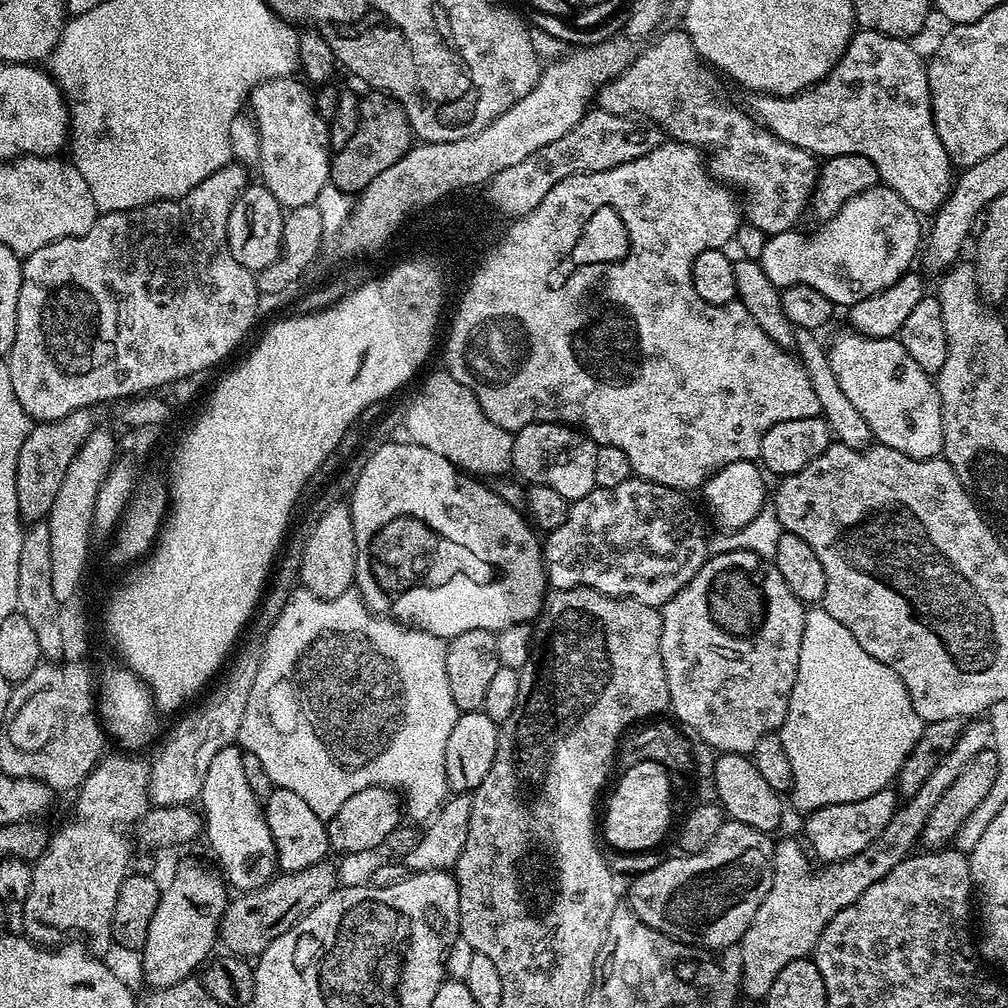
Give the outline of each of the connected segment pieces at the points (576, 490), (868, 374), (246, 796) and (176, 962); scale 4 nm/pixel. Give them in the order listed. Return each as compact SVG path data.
M531 424L512 437L512 466L528 484L550 486L569 502L596 489L596 441L566 424Z
M851 330L845 336L837 338L828 348L830 366L838 378L838 386L842 386L846 398L854 402L854 410L866 418L866 426L870 426L875 443L890 446L890 450L898 450L898 454L906 454L915 460L935 460L943 453L942 438L942 406L938 398L933 377L906 354L904 347L896 338L870 338Z
M236 744L214 754L210 770L206 770L206 782L202 782L198 804L202 809L208 844L220 863L219 871L233 889L236 887L240 892L249 892L261 888L277 875L274 838L264 817L261 801L254 798L250 785L246 783L246 774L242 770L242 751Z
M184 864L173 874L172 881L163 885L158 910L150 918L150 930L146 930L146 942L139 953L140 968L149 989L174 986L189 979L213 955L220 919L230 899L225 881L213 872L198 864Z

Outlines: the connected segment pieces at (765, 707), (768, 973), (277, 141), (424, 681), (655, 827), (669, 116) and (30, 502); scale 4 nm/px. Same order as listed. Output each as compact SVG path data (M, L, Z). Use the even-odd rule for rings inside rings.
M720 550L717 553L717 556L716 553L709 555L708 559L704 561L704 565L690 578L688 584L681 586L681 589L660 608L660 617L662 618L662 642L660 645L662 646L662 666L666 670L668 703L670 712L677 716L675 719L689 733L697 732L700 735L697 737L703 743L709 744L717 753L750 754L754 750L754 746L758 746L758 738L776 732L784 725L784 719L788 713L788 699L794 690L794 682L798 674L798 654L802 654L802 630L804 629L806 606L798 598L794 598L790 586L786 586L782 574L778 574L775 563L769 562L765 557L746 550L734 550L733 552Z
M969 719L958 742L954 742L954 750L946 754L946 758L936 767L934 774L930 774L930 778L922 782L922 787L897 807L890 822L886 822L886 830L882 830L882 834L878 834L878 838L874 838L874 842L870 842L866 850L850 858L812 868L813 861L799 839L775 841L772 854L772 885L766 898L762 898L762 906L758 906L758 914L754 914L752 925L746 930L738 945L742 962L740 991L745 997L767 997L770 986L774 986L774 978L782 974L785 966L790 966L790 962L795 960L811 957L815 953L818 938L830 922L830 918L834 918L838 910L846 910L846 906L853 904L870 885L878 882L878 878L886 878L886 874L890 874L890 870L894 870L898 862L908 857L915 849L912 847L920 840L922 830L926 826L926 818L930 818L934 806L938 806L938 801L942 799L942 794L946 794L946 790L957 780L958 774L962 774L962 770L970 766L976 755L982 754L982 750L991 746L991 720Z
M295 75L267 80L252 91L251 115L260 131L259 179L278 198L280 207L289 210L315 204L322 188L330 183L332 161L328 139L329 121L320 116L314 92Z
M303 586L297 587L296 591L290 594L286 606L282 606L282 614L272 623L271 628L267 629L265 636L268 637L264 640L264 652L259 653L258 674L254 678L254 686L250 686L246 714L242 714L238 744L243 751L252 752L262 761L262 767L266 774L270 774L275 787L294 790L294 794L298 794L298 798L302 798L302 802L306 802L306 806L310 806L310 810L314 810L314 814L318 814L325 822L334 814L338 814L338 806L342 806L346 798L367 788L405 788L406 791L424 799L424 808L428 814L435 813L444 804L450 792L446 778L446 738L450 738L450 730L454 730L458 715L454 698L450 698L450 685L446 679L448 646L445 637L423 632L415 626L372 612L355 590L338 594L338 598L323 600Z
M638 762L638 766L630 766L619 773L620 781L608 800L608 809L602 812L602 836L612 843L617 852L637 852L647 848L656 848L659 840L668 832L668 823L674 819L672 811L672 777L667 768L654 762Z
M661 31L651 41L653 44L645 52L637 51L628 68L622 70L622 74L618 74L600 89L599 111L609 112L615 116L649 120L657 124L664 131L665 137L671 138L675 143L691 144L693 148L703 150L706 153L706 167L714 179L735 190L742 197L742 212L747 223L758 226L758 230L767 232L769 237L779 232L793 231L798 225L796 223L799 222L800 215L804 211L807 213L810 208L818 175L817 157L804 148L784 142L782 138L778 138L770 130L762 127L751 111L744 109L743 112L738 105L731 104L720 93L719 84L712 78L711 69L696 52L687 31L679 31Z
M92 408L74 410L66 414L66 418L37 423L28 431L26 442L22 442L22 450L18 450L16 471L21 520L40 522L47 517L49 510L54 506L54 498L58 498L58 490L62 490L62 478L66 478L70 462L78 454L82 442L86 442L91 432L97 431L98 424L94 413Z

